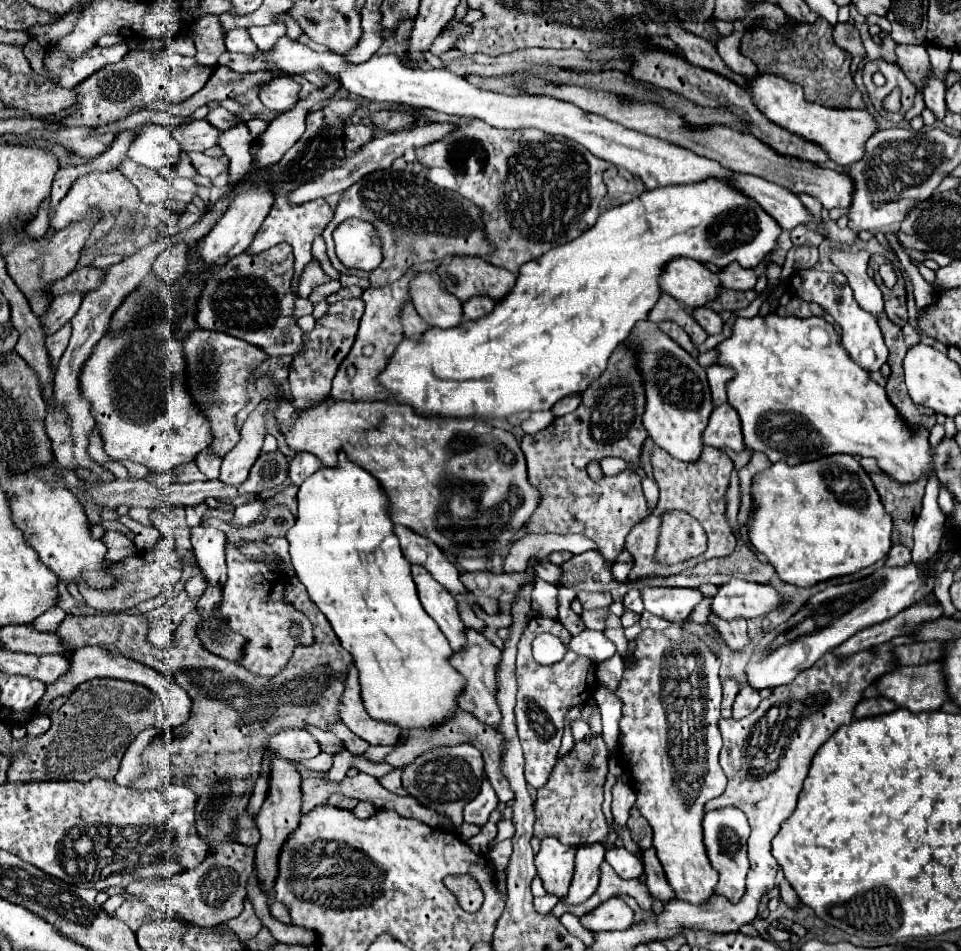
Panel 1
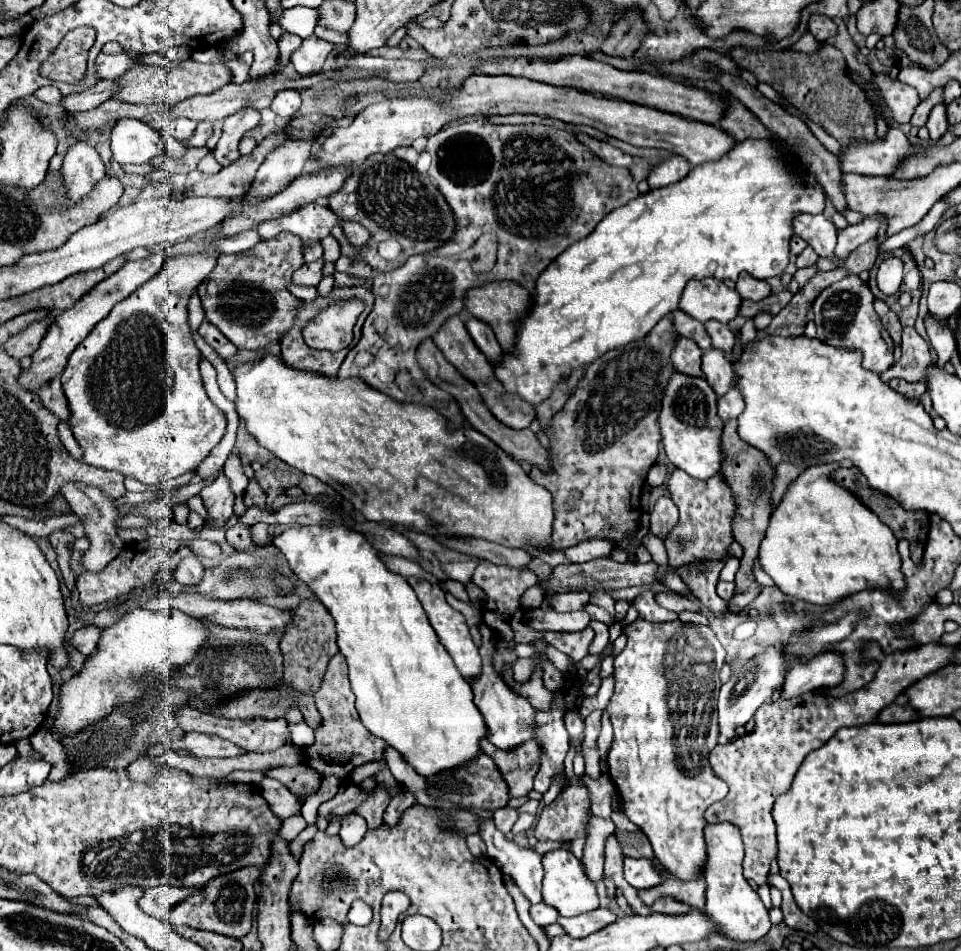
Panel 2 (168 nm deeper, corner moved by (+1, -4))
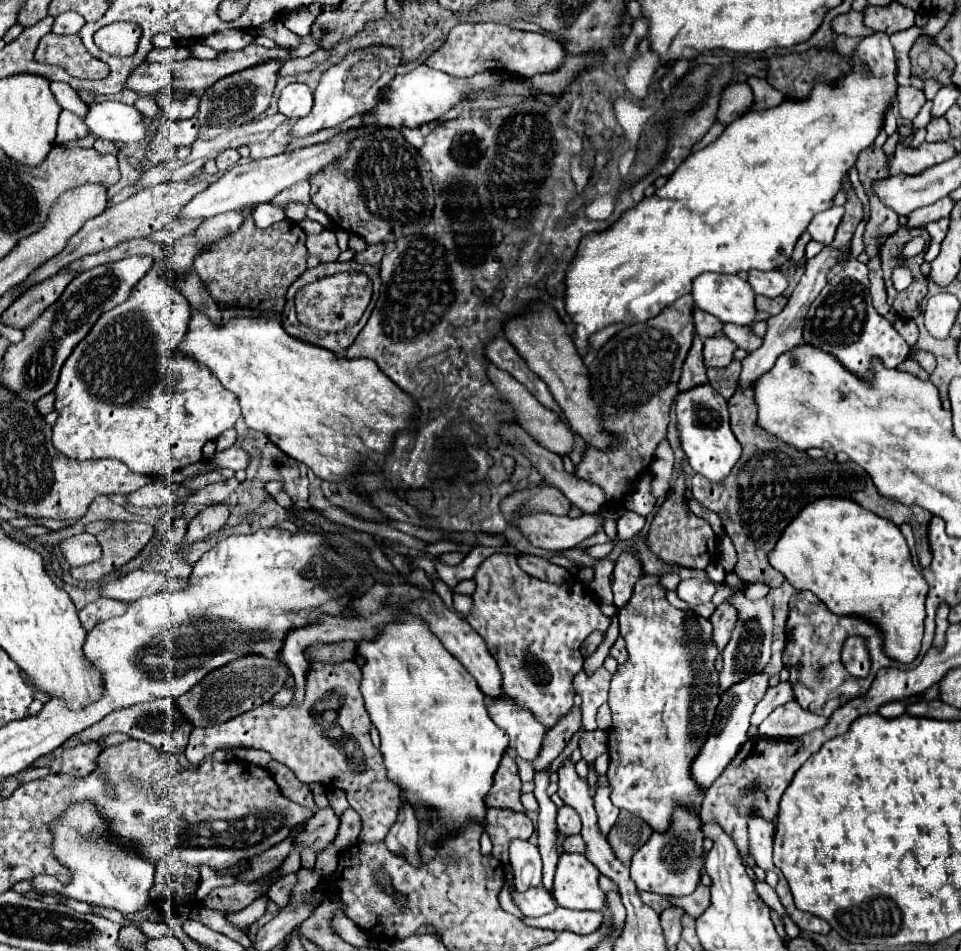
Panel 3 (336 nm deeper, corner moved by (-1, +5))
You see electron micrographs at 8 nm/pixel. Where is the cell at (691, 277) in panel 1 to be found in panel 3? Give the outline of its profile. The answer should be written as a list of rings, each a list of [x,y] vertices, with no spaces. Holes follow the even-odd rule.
[[[706,273],[692,283],[694,307],[718,317],[724,323],[750,325],[754,321],[754,291],[738,275]]]

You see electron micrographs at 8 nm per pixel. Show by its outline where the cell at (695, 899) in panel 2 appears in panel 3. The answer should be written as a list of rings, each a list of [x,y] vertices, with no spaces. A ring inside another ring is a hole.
[[[698,883],[698,887],[694,889],[694,893],[688,897],[688,895],[684,897],[670,897],[666,896],[668,901],[672,901],[674,905],[678,905],[678,907],[682,907],[690,917],[700,917],[702,913],[704,913],[704,909],[710,905],[710,889],[706,887],[706,885],[702,885],[702,883]]]

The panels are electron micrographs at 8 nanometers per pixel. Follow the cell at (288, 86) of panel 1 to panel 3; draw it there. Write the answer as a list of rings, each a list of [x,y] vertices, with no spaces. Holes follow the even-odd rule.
[[[290,83],[282,89],[278,99],[278,111],[288,119],[306,117],[312,109],[312,91],[304,83]]]

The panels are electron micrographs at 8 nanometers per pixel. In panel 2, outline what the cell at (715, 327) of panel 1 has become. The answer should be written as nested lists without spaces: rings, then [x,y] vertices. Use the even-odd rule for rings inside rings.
[[[708,322],[706,328],[712,338],[712,348],[730,354],[736,344],[736,334],[726,324],[716,324],[716,322]]]

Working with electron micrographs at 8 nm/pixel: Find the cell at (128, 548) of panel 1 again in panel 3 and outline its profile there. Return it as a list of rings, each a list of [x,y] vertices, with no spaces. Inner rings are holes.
[[[80,533],[70,539],[64,539],[60,543],[60,549],[72,567],[90,565],[102,557],[102,547],[96,535],[90,535],[90,533]]]

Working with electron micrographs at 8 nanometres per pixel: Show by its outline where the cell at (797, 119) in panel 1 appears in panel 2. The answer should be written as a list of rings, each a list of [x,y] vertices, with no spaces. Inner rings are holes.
[[[890,128],[886,140],[876,140],[874,144],[854,142],[844,156],[842,172],[866,174],[866,176],[892,176],[896,168],[914,154],[912,142],[898,128]]]

